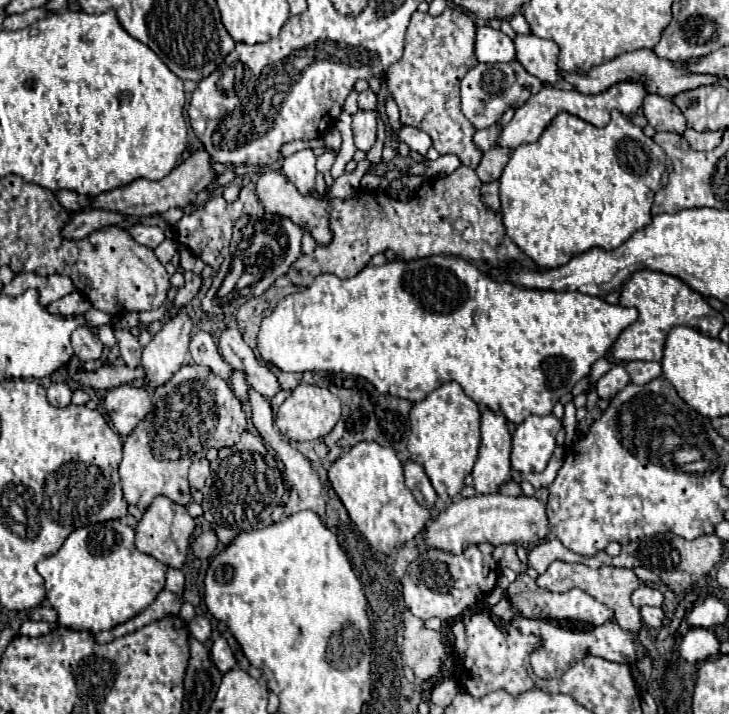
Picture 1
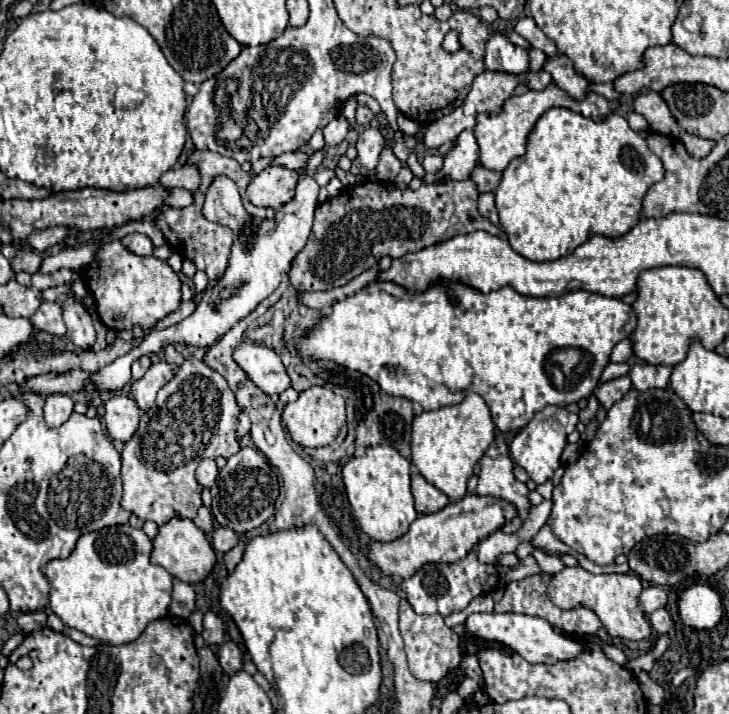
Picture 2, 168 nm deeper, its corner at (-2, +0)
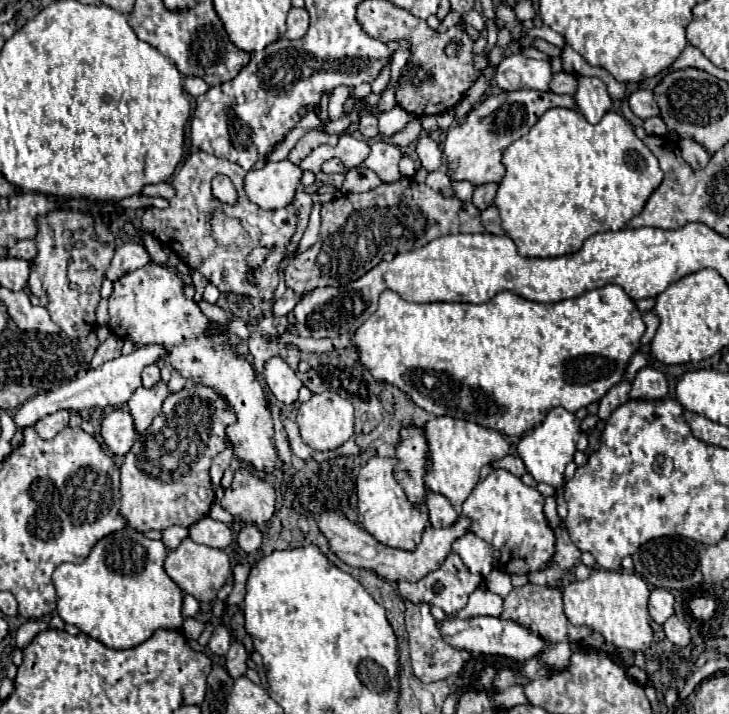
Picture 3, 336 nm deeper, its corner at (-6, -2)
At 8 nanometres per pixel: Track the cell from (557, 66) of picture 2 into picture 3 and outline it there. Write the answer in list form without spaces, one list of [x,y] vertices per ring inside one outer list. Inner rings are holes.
[[[579,78],[579,88],[575,94],[575,102],[581,114],[591,122],[597,124],[605,112],[611,108],[611,98],[607,94],[607,86],[599,78]]]

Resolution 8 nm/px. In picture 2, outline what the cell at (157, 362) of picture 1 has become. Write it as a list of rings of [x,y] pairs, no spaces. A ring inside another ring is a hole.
[[[153,362],[151,368],[145,372],[145,376],[137,382],[133,382],[133,398],[139,404],[143,412],[155,406],[155,396],[157,392],[175,376],[175,364],[171,362]]]

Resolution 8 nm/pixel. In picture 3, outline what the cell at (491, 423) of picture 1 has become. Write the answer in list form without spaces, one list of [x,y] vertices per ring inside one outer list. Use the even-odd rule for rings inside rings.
[[[493,470],[493,474],[487,476],[483,482],[479,482],[475,486],[475,490],[471,492],[471,496],[463,502],[461,516],[471,520],[469,532],[477,534],[493,548],[495,566],[499,570],[503,570],[507,574],[529,574],[529,572],[545,570],[551,564],[553,554],[555,554],[555,534],[543,514],[543,504],[545,504],[543,494],[537,492],[535,488],[523,484],[519,476],[513,476],[507,470]]]

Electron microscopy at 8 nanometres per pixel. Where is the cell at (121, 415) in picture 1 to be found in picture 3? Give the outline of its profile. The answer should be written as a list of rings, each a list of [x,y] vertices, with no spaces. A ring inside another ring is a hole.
[[[115,408],[101,422],[101,436],[109,452],[117,456],[125,456],[135,442],[135,426],[131,414],[125,408]]]

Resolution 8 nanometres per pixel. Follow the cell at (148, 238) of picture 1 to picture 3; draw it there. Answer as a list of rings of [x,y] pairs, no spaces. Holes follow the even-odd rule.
[[[127,242],[115,252],[115,260],[107,270],[107,278],[117,282],[121,276],[145,266],[149,262],[149,254],[141,242]]]

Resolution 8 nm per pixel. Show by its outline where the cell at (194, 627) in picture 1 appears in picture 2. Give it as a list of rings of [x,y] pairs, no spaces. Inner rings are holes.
[[[207,612],[205,618],[203,618],[203,632],[201,632],[203,640],[207,644],[221,644],[223,634],[225,634],[223,622],[213,612]]]

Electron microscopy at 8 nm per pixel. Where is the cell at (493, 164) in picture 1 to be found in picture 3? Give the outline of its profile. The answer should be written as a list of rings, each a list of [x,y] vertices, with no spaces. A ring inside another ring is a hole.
[[[483,184],[483,186],[477,186],[475,192],[473,192],[473,204],[475,204],[475,208],[479,208],[479,210],[489,208],[489,206],[493,204],[495,192],[497,192],[497,184]]]

